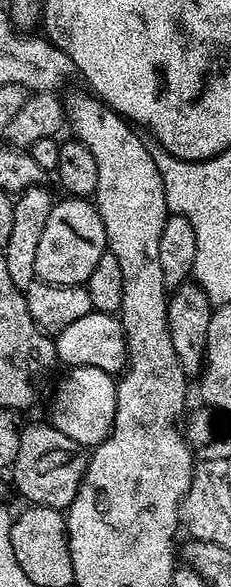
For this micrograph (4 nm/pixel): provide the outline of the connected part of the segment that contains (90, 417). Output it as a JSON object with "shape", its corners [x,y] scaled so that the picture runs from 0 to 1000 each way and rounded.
{"shape":[[[312,625],[255,651],[221,685],[216,724],[294,748],[398,763],[472,746],[502,698],[502,646],[437,627]]]}

